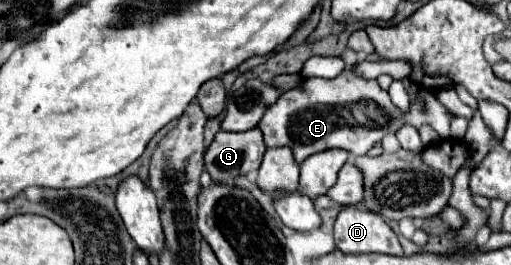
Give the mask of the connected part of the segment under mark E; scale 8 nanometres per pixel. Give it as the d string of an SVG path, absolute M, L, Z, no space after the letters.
M342 71L332 79L304 79L298 87L282 93L278 101L266 109L258 129L264 133L266 147L290 147L294 159L302 163L306 157L332 147L346 149L354 157L366 155L374 143L380 143L386 135L394 135L402 125L412 125L416 129L428 125L442 139L450 139L450 119L446 109L430 91L420 89L416 99L410 99L410 109L400 111L390 101L388 91L378 85L378 81Z

